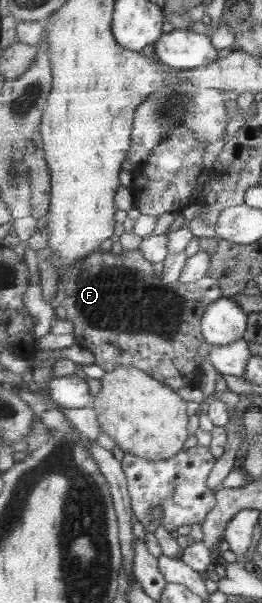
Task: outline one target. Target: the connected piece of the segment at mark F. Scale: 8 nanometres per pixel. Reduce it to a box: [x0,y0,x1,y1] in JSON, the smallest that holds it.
[50,249,222,391]

